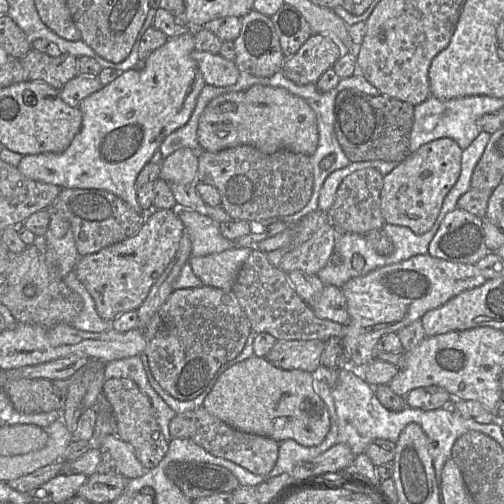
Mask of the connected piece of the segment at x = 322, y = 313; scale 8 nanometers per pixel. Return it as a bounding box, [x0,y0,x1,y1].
[308,285,349,325]

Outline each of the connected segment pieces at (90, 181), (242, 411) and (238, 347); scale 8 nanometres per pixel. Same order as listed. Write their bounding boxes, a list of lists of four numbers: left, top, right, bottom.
[[17,31,206,213],[202,355,330,447],[138,285,252,401]]

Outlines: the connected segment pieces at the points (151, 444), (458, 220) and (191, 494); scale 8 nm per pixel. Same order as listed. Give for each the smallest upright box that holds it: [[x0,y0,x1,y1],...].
[[102,378,169,470],[428,208,489,264],[166,463,240,500]]

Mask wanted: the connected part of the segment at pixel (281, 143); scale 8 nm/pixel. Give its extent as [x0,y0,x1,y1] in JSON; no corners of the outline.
[197,84,318,156]

